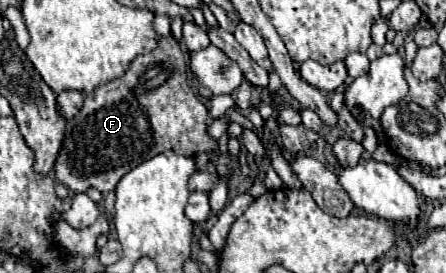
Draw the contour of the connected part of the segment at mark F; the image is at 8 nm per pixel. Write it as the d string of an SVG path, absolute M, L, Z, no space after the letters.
M159 37L159 47L149 55L139 55L123 77L85 95L81 111L67 121L55 177L75 193L95 187L107 195L127 171L157 153L170 149L187 157L215 153L217 141L207 135L207 119L207 107L187 83L187 65L179 43L173 37Z

